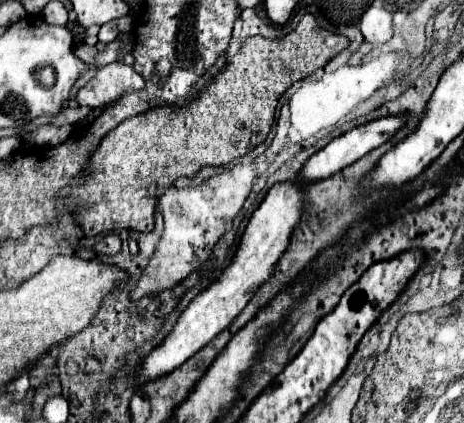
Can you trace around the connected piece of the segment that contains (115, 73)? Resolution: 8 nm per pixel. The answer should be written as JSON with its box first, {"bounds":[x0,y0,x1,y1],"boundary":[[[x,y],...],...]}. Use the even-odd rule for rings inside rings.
{"bounds":[77,61,143,107],"boundary":[[[113,61],[97,71],[93,79],[89,79],[77,93],[77,103],[87,107],[101,107],[115,99],[119,99],[123,93],[141,89],[143,77],[123,61]]]}

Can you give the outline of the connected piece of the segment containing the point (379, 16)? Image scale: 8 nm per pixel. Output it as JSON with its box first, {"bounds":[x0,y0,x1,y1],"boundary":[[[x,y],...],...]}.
{"bounds":[361,7,393,45],"boundary":[[[369,7],[361,17],[361,33],[365,41],[373,45],[381,45],[391,39],[391,21],[393,15],[383,7]]]}

